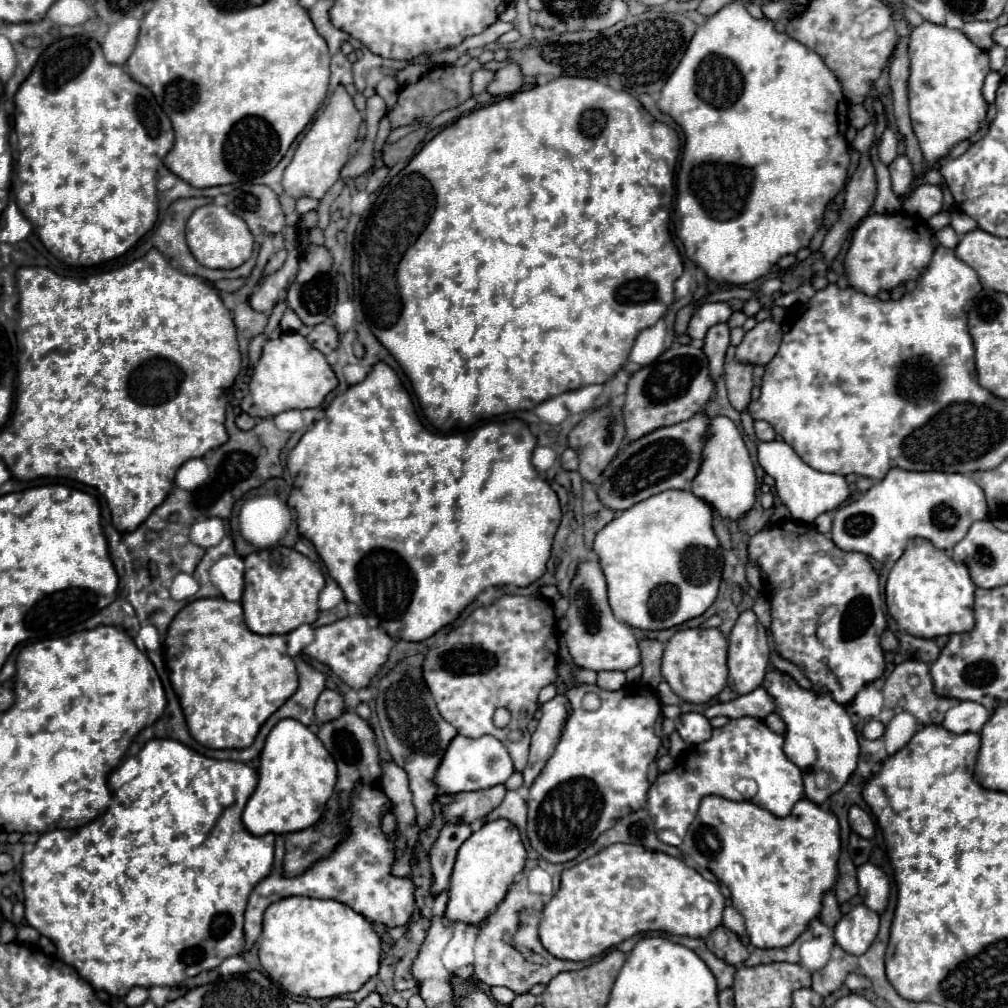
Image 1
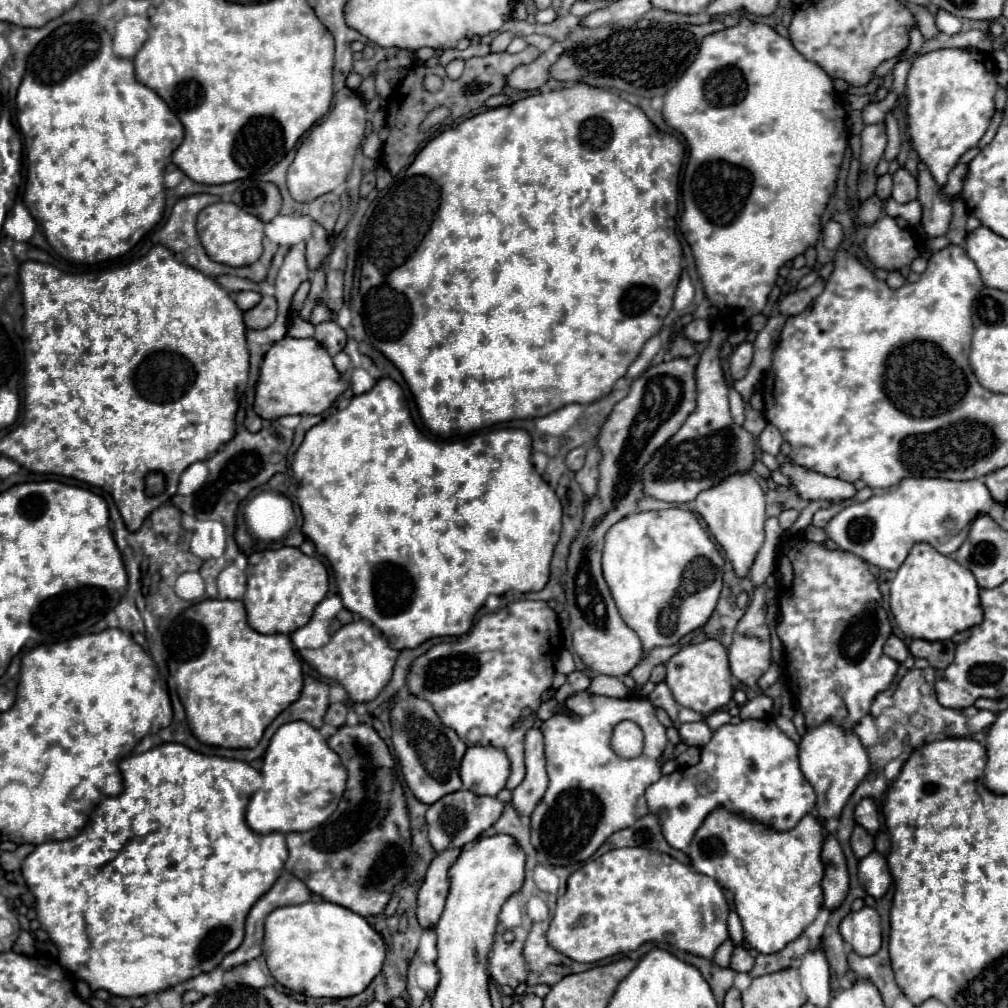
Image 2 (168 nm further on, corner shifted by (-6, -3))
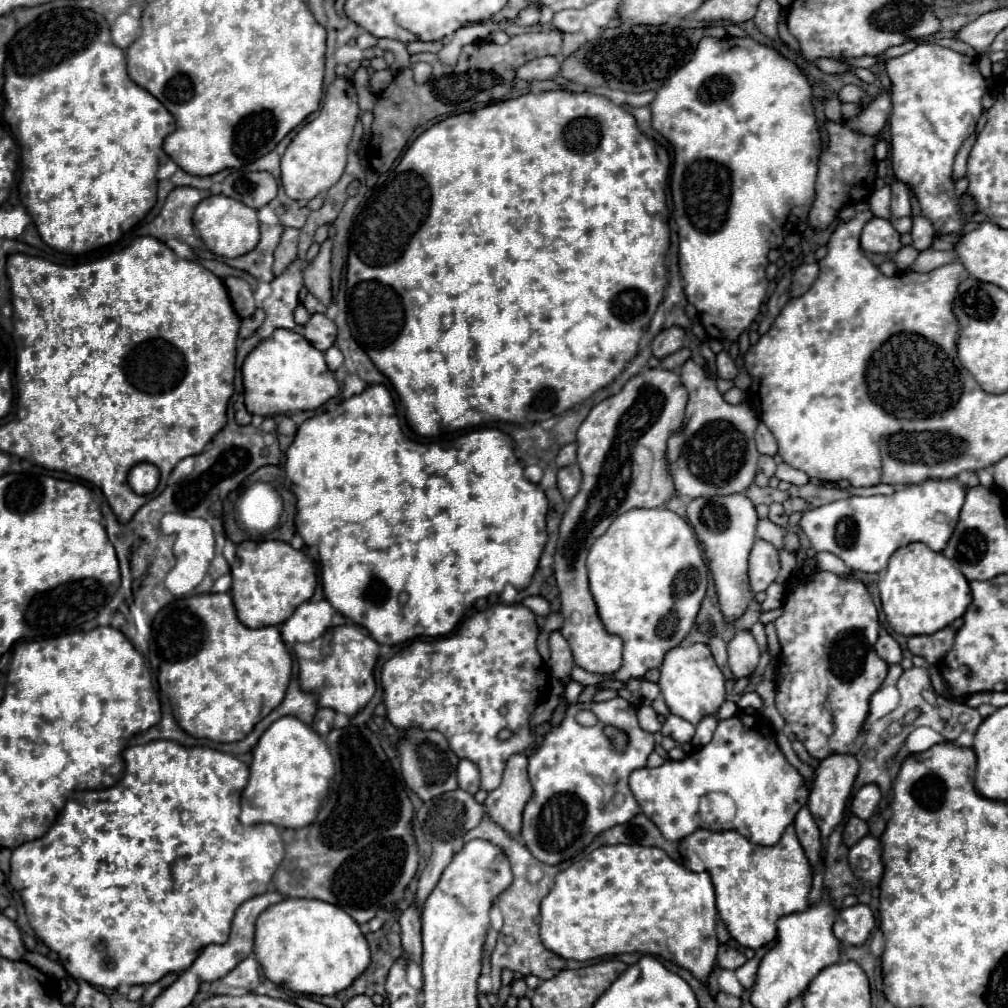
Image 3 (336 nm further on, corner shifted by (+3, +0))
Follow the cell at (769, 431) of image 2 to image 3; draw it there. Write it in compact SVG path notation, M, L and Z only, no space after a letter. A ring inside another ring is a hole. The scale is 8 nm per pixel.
M759 423L755 439L757 439L759 453L765 453L765 455L775 455L777 453L777 441L775 441L773 433L765 427L765 423Z

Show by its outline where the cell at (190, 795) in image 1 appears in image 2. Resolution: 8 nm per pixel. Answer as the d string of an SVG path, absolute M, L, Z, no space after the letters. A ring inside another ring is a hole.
M160 744L144 754L128 756L120 762L120 772L124 778L124 790L116 798L106 798L96 806L90 816L88 830L82 830L76 838L44 842L34 848L30 856L22 862L22 876L36 898L36 914L42 930L48 932L50 940L56 944L60 964L70 970L76 978L84 980L92 990L108 990L120 998L148 996L174 988L198 974L210 972L224 960L226 954L234 952L244 940L244 920L252 904L276 882L284 862L288 858L288 848L282 832L256 834L246 824L246 806L252 794L262 786L262 776L250 764L240 760L228 760L220 756L204 756L190 750L184 744Z

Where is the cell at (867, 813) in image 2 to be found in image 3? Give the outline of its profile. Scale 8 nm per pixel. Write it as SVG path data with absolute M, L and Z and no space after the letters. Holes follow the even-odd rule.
M875 783L863 785L851 801L851 811L861 819L869 819L873 815L875 807L879 805L879 801L881 801L879 785L875 785Z

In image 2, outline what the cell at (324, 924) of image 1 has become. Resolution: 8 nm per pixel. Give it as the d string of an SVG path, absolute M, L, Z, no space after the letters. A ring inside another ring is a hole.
M314 900L298 906L276 908L266 918L266 934L262 946L264 946L266 964L278 984L304 996L336 998L336 1000L364 992L364 988L380 974L386 954L382 936L362 916L338 904L314 902Z

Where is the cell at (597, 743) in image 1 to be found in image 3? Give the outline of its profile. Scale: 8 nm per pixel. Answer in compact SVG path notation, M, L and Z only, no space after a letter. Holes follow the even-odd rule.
M615 697L601 703L571 705L561 725L551 727L539 749L529 757L527 773L533 797L523 811L521 837L533 857L547 865L559 865L561 861L579 855L601 831L631 821L639 813L639 805L627 785L627 779L635 769L645 767L653 747L653 735L639 727L637 709L629 701ZM583 707L597 715L595 727L583 727L575 721L577 711ZM607 725L615 725L625 731L625 751L613 749L613 741L603 733ZM603 785L615 787L615 795L609 801L605 801Z

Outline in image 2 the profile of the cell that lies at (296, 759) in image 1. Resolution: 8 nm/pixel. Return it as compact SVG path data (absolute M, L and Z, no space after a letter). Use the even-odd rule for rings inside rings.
M288 722L272 736L264 754L262 786L250 798L246 810L248 826L258 834L308 832L320 826L338 806L346 788L346 770L334 750L316 728L306 722Z

